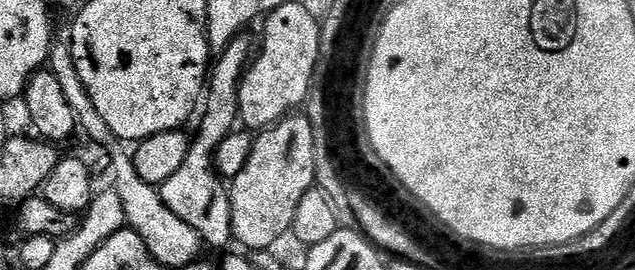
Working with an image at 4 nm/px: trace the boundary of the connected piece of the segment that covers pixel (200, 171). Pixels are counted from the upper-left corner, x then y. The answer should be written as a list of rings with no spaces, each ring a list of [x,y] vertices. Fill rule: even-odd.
[[[245,33],[236,35],[231,45],[216,56],[207,79],[207,94],[200,112],[201,124],[197,127],[197,136],[192,136],[187,161],[183,161],[183,166],[159,188],[161,199],[167,207],[178,217],[191,221],[202,240],[213,247],[225,247],[234,242],[229,188],[226,180],[217,174],[215,156],[223,140],[239,123],[241,79],[255,55],[254,40],[252,43],[247,36]]]

